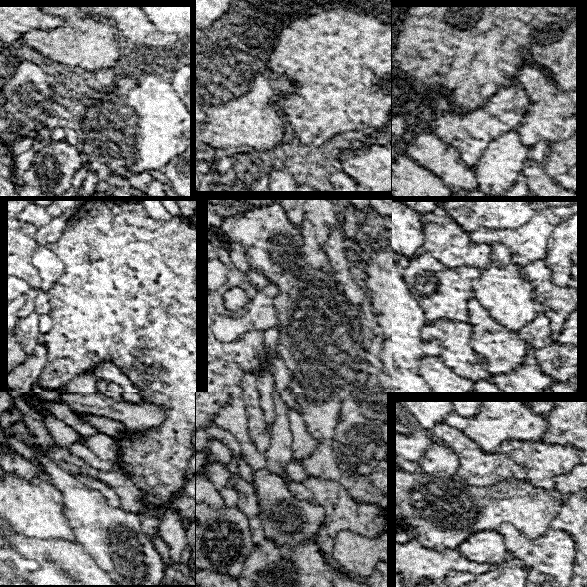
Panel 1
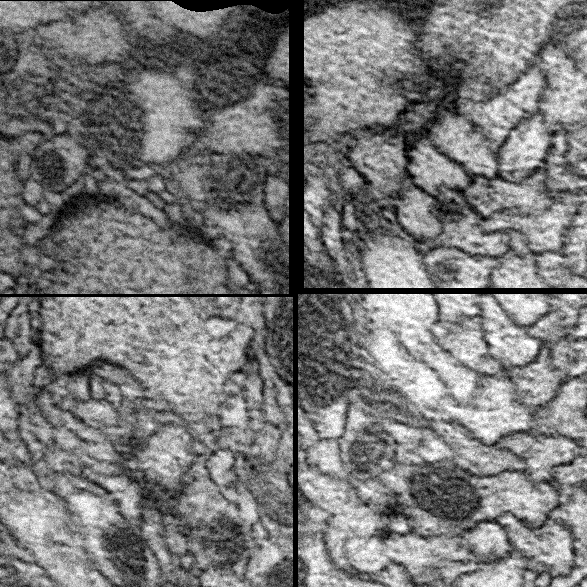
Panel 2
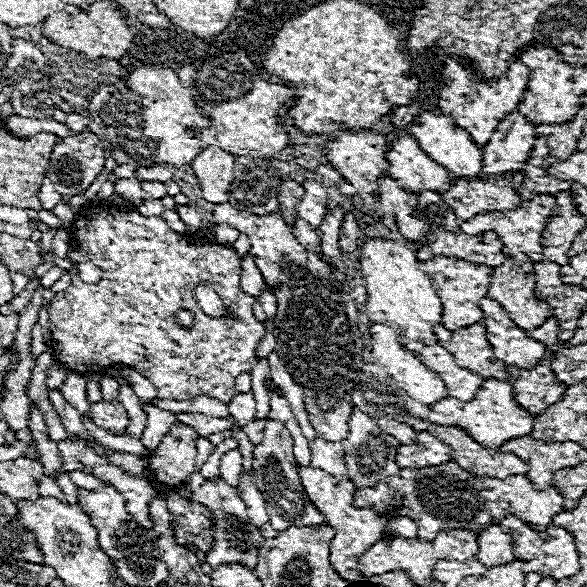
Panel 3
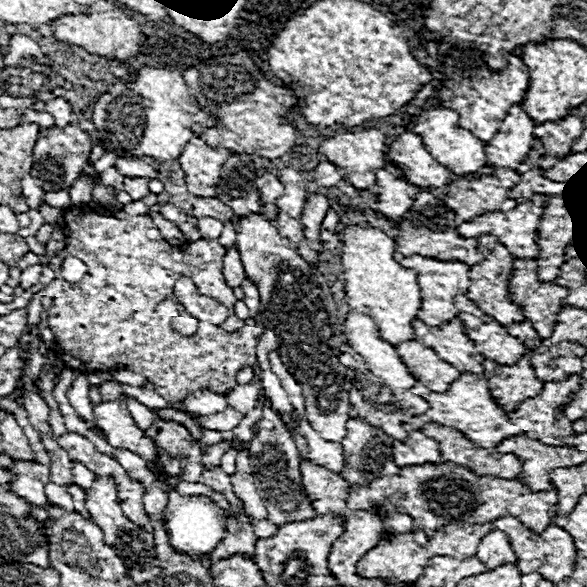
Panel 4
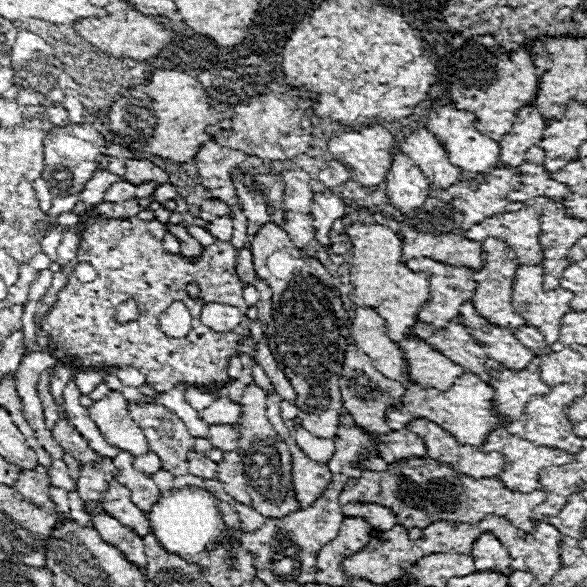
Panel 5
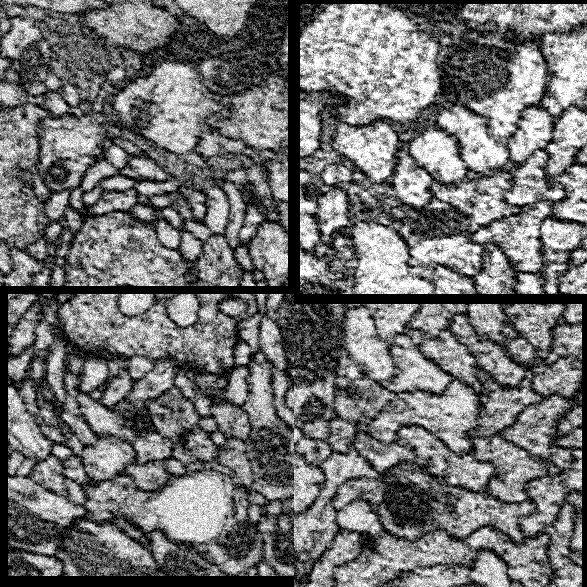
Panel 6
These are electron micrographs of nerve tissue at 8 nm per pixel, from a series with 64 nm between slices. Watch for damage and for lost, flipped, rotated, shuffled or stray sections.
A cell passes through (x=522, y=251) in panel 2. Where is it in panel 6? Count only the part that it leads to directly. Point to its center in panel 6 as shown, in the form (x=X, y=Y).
(x=495, y=283)

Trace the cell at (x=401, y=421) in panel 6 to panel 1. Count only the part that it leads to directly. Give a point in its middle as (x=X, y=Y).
(x=502, y=417)

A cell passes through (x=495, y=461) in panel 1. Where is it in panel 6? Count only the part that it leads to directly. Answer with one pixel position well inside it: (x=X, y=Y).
(x=460, y=470)

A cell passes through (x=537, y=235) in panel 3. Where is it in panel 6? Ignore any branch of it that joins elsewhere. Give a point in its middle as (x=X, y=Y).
(x=519, y=235)

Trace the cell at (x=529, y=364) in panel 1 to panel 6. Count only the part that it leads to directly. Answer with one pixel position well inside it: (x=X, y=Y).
(x=500, y=406)

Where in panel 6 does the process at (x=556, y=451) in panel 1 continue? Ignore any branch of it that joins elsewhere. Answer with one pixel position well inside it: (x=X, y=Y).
(x=514, y=468)

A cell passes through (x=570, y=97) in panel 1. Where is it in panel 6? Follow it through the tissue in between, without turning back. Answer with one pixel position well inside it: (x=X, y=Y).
(x=582, y=59)

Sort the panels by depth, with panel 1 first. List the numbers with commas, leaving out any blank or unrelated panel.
1, 2, 3, 4, 5, 6

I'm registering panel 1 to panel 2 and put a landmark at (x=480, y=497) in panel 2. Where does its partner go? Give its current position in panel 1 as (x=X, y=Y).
(x=480, y=507)

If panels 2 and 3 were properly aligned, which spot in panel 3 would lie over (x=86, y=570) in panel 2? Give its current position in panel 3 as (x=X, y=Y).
(x=96, y=570)

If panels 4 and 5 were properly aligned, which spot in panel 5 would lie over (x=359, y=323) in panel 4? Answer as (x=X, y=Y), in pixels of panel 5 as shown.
(x=368, y=325)

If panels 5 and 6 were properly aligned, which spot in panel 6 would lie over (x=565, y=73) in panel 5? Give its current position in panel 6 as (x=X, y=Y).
(x=571, y=76)

